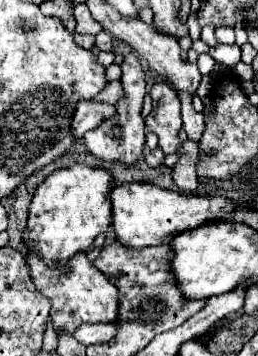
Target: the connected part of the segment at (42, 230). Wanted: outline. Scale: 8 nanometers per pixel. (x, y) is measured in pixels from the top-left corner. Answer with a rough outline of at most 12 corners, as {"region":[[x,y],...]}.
{"region":[[86,164],[36,186],[24,240],[66,266],[108,230],[112,176]]}

